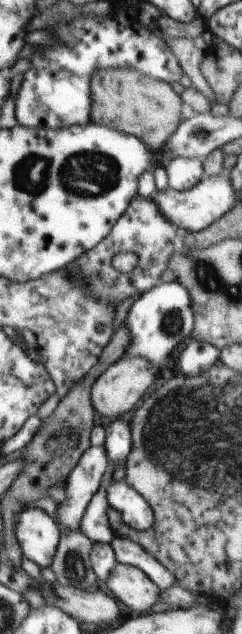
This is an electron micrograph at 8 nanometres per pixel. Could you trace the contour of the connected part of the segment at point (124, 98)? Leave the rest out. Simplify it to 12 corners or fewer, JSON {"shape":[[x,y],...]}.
{"shape":[[133,68],[97,70],[93,121],[166,146],[183,100]]}

